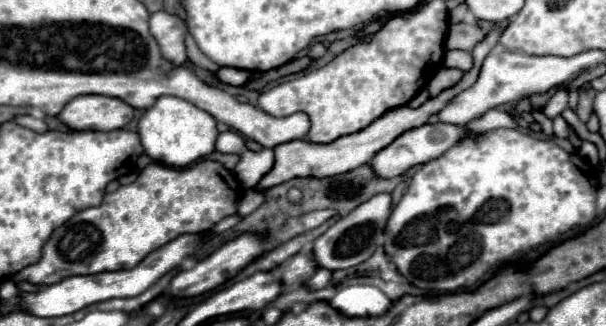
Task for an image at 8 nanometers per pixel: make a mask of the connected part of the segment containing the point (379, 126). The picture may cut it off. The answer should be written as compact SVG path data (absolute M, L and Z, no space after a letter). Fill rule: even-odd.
M495 26L495 30L491 30L487 34L487 38L483 42L479 42L475 46L475 50L471 52L473 54L473 60L475 60L475 66L463 74L463 78L451 86L449 90L443 90L439 96L435 98L429 98L425 104L421 104L419 108L409 108L409 106L401 106L401 108L395 108L395 110L389 110L385 116L377 118L373 124L369 124L367 128L359 130L359 132L353 132L353 134L345 134L341 138L337 138L335 142L329 142L329 144L313 144L313 142L307 142L307 140L289 140L289 142L283 142L275 148L275 166L261 178L261 182L257 184L255 190L267 190L267 188L273 188L277 184L283 184L291 178L329 178L329 176L337 176L337 174L343 174L345 170L353 170L357 166L363 166L367 164L373 154L377 154L381 148L389 146L397 136L401 136L405 130L413 130L413 128L419 128L423 124L427 124L427 118L431 114L437 114L445 108L445 104L449 100L453 100L457 94L461 94L463 90L467 90L479 76L479 68L481 68L481 62L485 60L485 56L495 48L497 40L499 40L499 30L503 26Z

